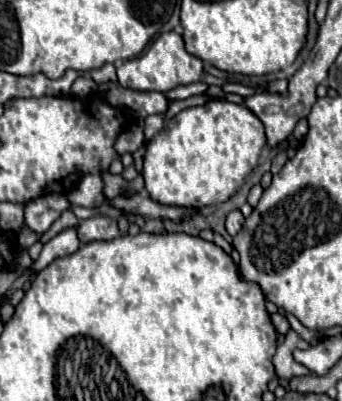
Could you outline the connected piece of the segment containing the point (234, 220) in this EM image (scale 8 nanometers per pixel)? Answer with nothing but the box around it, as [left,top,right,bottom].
[225,210,243,236]

